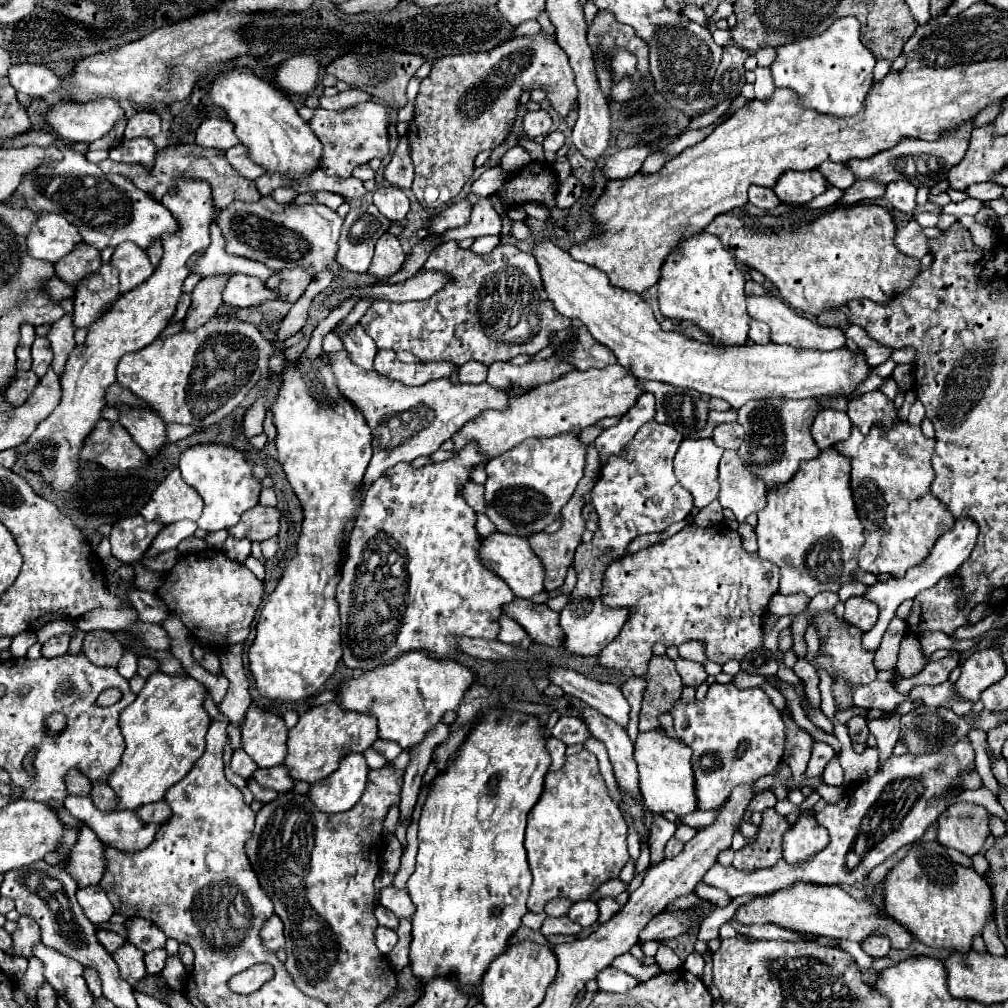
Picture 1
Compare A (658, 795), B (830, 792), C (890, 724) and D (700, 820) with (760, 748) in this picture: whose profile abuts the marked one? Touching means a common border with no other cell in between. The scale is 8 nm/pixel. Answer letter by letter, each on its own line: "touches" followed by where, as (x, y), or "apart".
A: touches (692, 771)
B: apart
C: apart
D: touches (709, 809)

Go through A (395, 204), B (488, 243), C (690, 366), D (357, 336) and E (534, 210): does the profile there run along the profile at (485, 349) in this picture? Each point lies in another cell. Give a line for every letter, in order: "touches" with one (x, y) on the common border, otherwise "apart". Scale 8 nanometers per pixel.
A: apart
B: touches (486, 253)
C: touches (544, 289)
D: touches (368, 334)
E: apart

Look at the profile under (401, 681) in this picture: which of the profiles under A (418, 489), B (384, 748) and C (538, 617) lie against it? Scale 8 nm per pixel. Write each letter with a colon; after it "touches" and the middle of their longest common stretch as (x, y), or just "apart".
A: touches (409, 652)
B: touches (393, 741)
C: apart

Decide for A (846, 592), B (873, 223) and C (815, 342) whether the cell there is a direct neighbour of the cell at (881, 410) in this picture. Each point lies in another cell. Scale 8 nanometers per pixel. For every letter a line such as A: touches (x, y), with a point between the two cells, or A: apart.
A: apart
B: apart
C: apart

